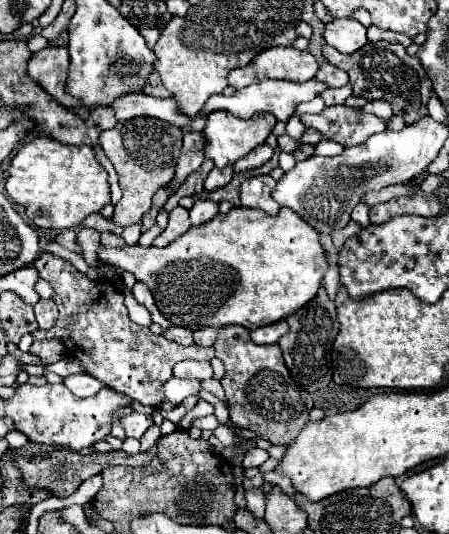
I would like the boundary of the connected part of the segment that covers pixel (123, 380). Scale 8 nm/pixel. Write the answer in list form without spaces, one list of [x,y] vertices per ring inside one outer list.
[[[41,253],[33,267],[39,271],[39,277],[55,289],[53,301],[59,307],[59,317],[53,329],[37,329],[33,331],[33,337],[39,341],[53,337],[61,339],[67,347],[67,355],[79,357],[89,375],[141,405],[157,407],[163,401],[161,383],[171,377],[171,369],[177,361],[210,361],[215,356],[213,347],[183,347],[163,335],[153,335],[149,327],[135,325],[123,305],[123,293],[119,287],[109,285],[109,281],[87,279],[71,263],[53,253]]]

